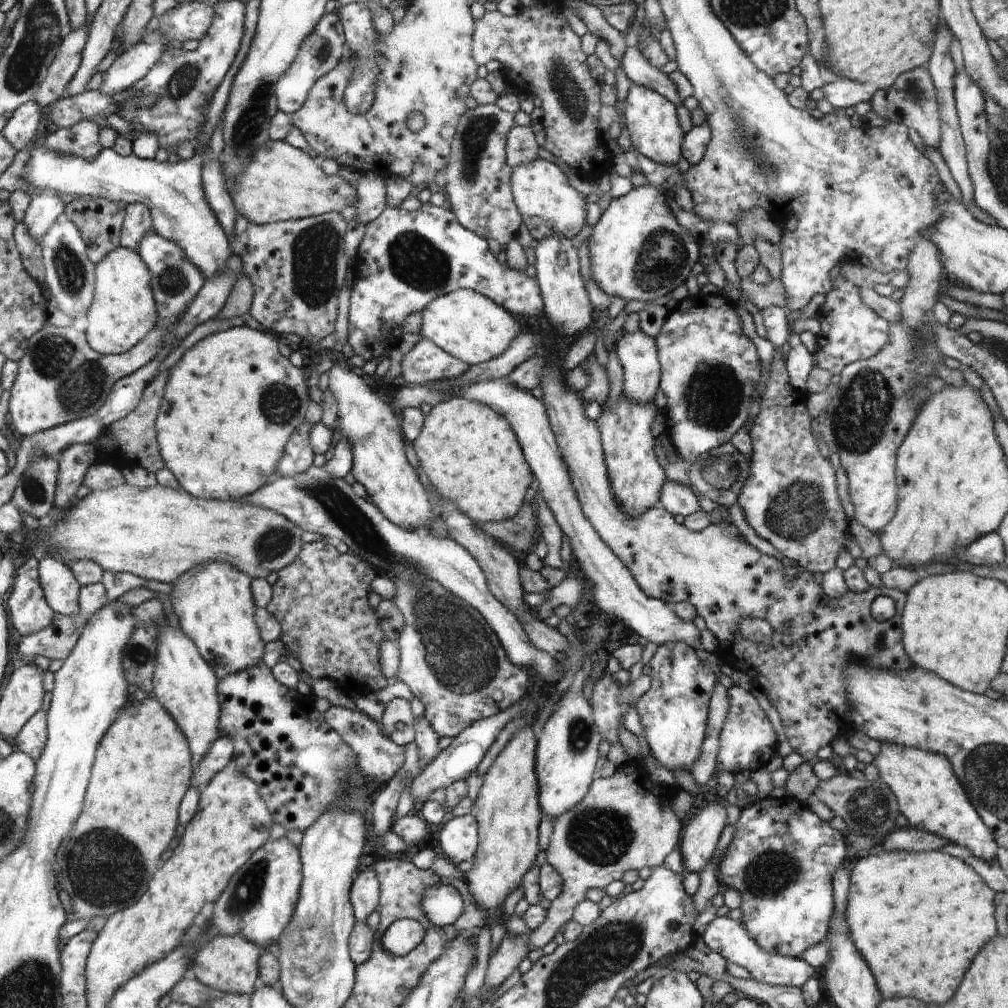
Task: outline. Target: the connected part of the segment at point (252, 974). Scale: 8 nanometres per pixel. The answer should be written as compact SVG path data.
M242 935L217 937L200 947L198 954L194 956L190 976L217 993L252 996L254 982L258 978L258 956L260 956L260 947L256 943L247 941Z

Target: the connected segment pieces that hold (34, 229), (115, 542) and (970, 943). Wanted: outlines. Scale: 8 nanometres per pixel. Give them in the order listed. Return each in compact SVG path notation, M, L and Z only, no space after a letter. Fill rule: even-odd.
M43 189L31 198L25 212L24 222L29 233L40 243L58 218L65 212L66 204L54 194L54 191Z
M124 484L122 486L107 490L97 490L88 493L81 501L77 500L75 507L67 517L64 523L56 523L48 520L49 517L41 523L43 527L48 530L48 540L55 546L61 548L65 556L62 562L66 563L69 559L88 559L90 562L100 565L103 571L113 570L114 572L130 572L141 576L148 580L156 580L156 582L176 582L182 575L190 572L194 567L198 567L201 563L228 563L240 572L246 573L255 579L265 579L271 572L278 572L284 567L288 567L294 559L298 558L302 551L304 543L301 541L302 528L294 524L294 521L281 515L274 509L262 508L260 505L253 505L246 501L221 501L220 499L199 499L198 497L191 497L182 487L174 490L168 487L156 485L145 489L136 488L132 485Z
M940 850L886 851L856 859L853 867L845 922L849 937L868 964L883 998L912 996L928 1004L948 1002L972 958L996 936L995 892L970 865Z

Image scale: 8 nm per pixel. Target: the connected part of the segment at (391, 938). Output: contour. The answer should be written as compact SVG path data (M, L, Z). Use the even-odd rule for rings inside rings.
M398 919L385 931L384 947L402 957L413 951L425 936L425 929L414 919Z

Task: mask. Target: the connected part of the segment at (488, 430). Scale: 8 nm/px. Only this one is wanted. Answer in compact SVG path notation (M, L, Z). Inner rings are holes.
M454 396L433 406L424 418L419 437L412 444L436 492L452 499L476 524L516 516L535 478L507 418L482 401Z

